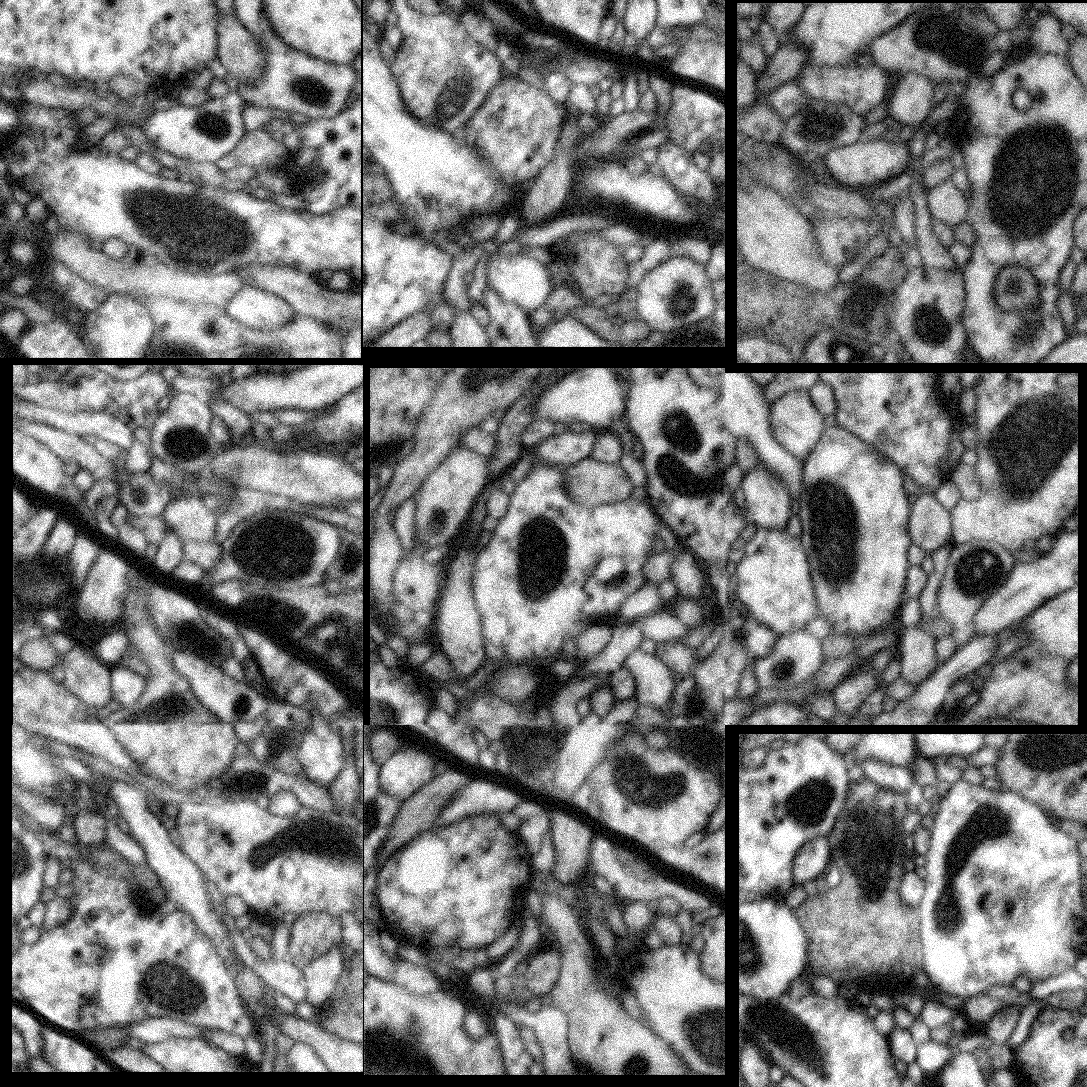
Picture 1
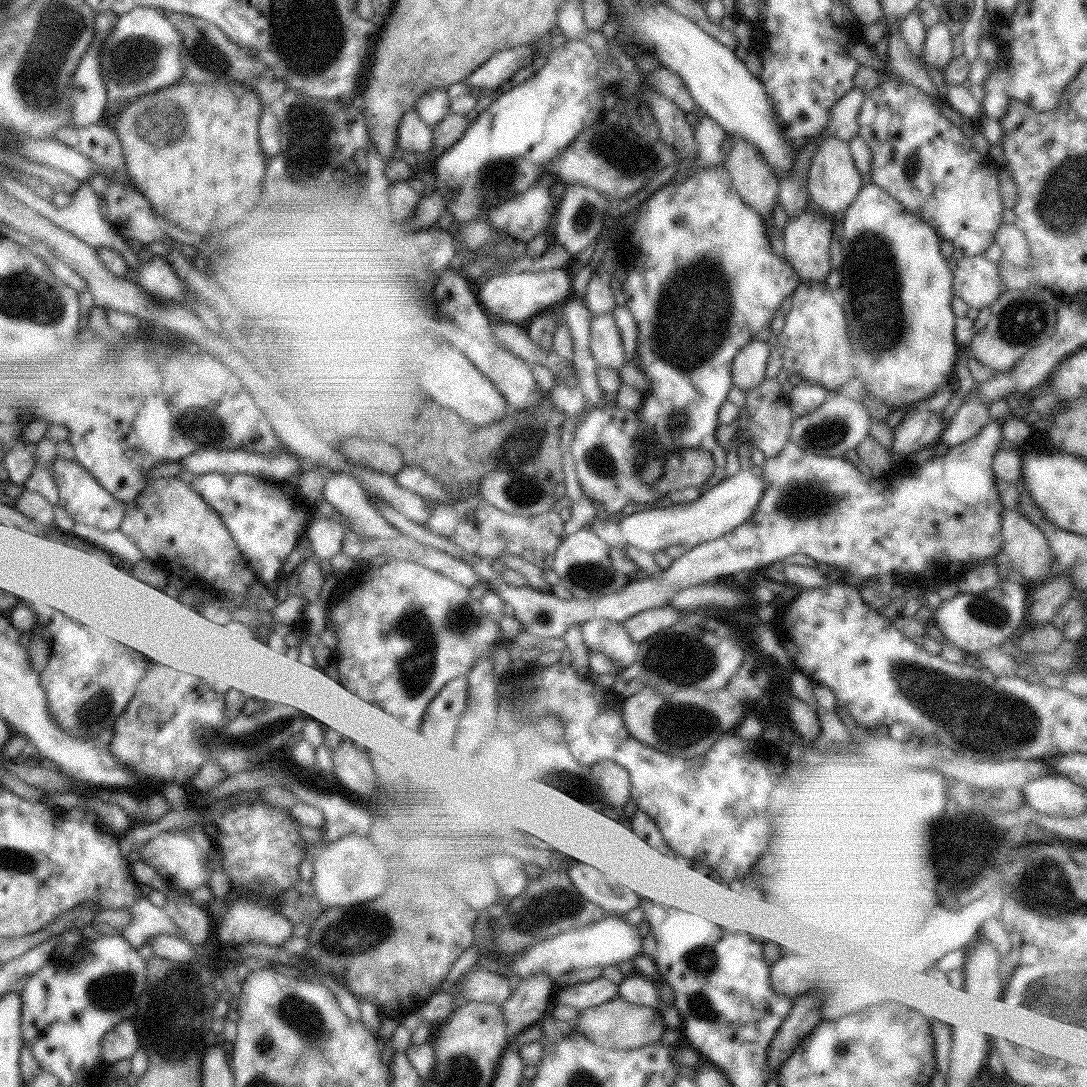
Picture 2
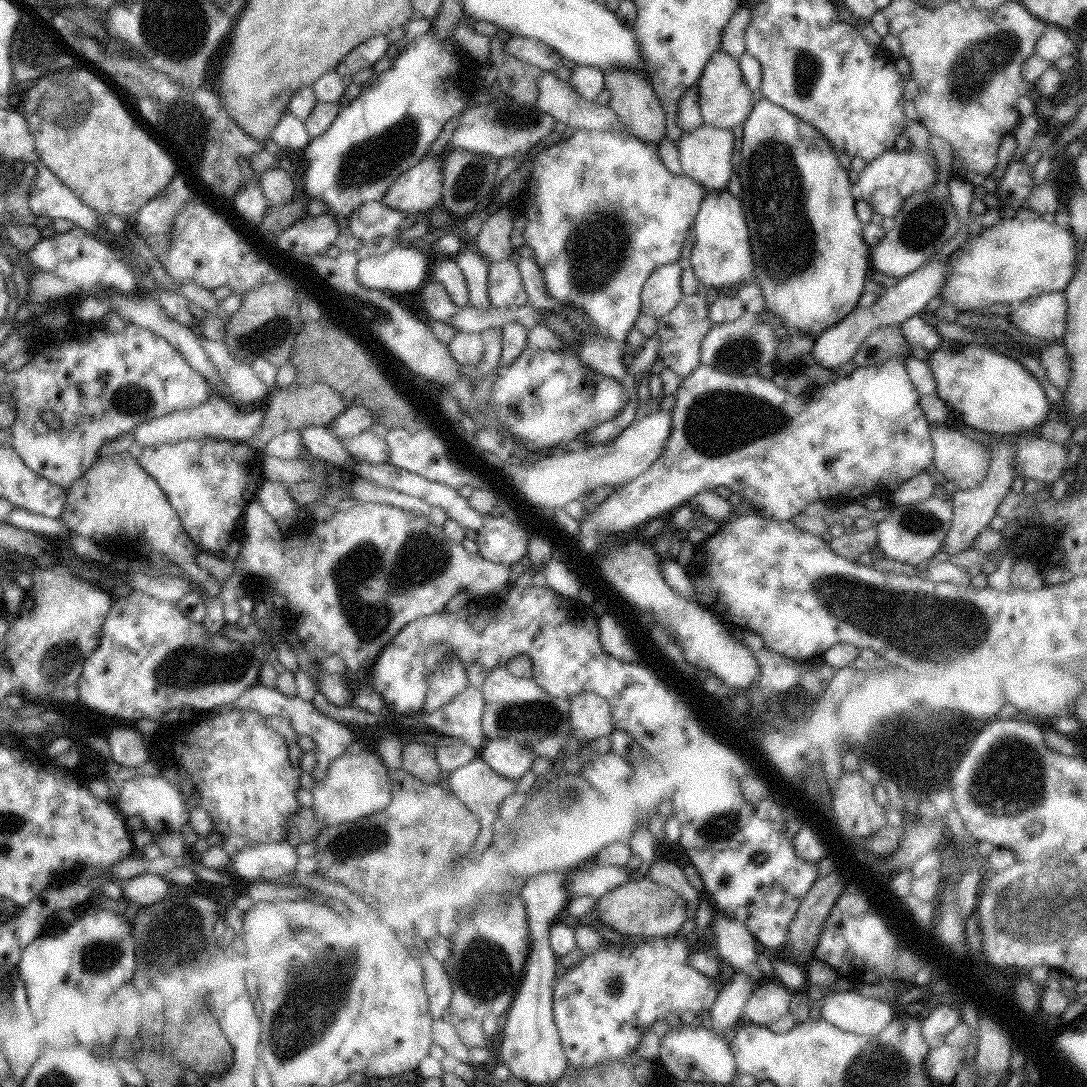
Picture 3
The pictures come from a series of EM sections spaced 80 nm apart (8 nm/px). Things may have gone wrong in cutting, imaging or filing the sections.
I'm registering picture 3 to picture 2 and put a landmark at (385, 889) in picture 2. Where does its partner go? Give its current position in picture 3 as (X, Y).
(379, 800)

